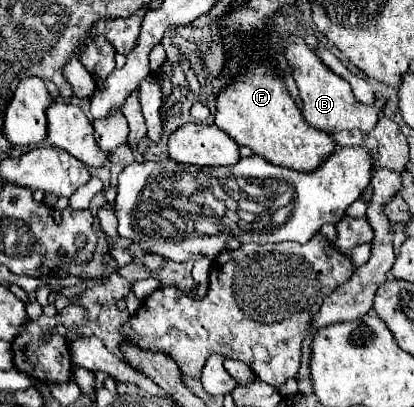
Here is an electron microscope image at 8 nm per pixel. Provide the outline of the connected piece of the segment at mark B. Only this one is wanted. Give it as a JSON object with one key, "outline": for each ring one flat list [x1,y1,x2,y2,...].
{"outline":[[288,38,286,42,286,58,294,66,294,80,298,84,300,96,302,96,302,116,304,120,318,130,324,130,328,134,334,134,338,130,362,130,370,132,374,124,380,118,380,110,384,106,384,100,376,100,374,106,360,104,352,88,346,80,342,80,338,74,334,74,308,46,302,42,302,38]]}

